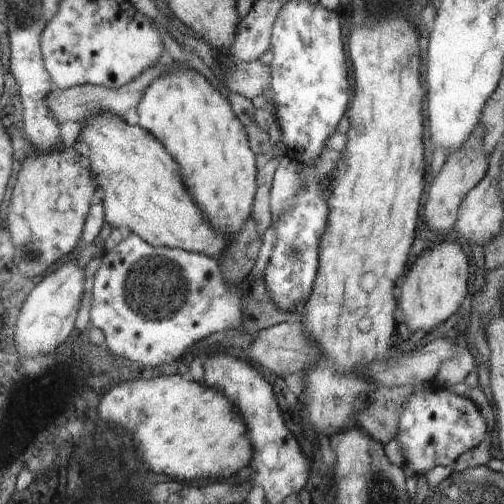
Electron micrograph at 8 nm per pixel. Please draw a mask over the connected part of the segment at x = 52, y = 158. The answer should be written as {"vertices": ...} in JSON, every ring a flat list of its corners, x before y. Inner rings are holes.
{"vertices":[[50,152,50,154,42,154,36,158,28,158,18,174,18,182,14,186,12,192,12,202,8,206,8,228,13,241,14,248,14,264,16,264,20,274,26,278,32,279,32,276,44,274,54,262,64,260,66,254,74,252,74,248,78,248,78,240,82,234,84,220,87,220,88,210,90,210,90,196,92,196,94,188,90,182,90,172,82,166,80,160,68,160,64,158,60,152],[62,194,68,194,72,198,70,210,59,212,56,208,56,202]]}

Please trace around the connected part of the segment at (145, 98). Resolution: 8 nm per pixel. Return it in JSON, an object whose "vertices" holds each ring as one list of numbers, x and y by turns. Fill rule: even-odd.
{"vertices":[[184,65,181,68,168,70,164,76,154,78,154,82,146,88,136,106,139,120,138,126,144,126,152,132,168,150,168,154,180,166,180,178,184,188,194,198,194,202,202,208,208,222,214,228,220,228,222,234,236,234,248,222,252,212,252,202,256,194,256,160,254,152,248,146,244,126,234,116,228,100,212,86,208,79,199,72]]}

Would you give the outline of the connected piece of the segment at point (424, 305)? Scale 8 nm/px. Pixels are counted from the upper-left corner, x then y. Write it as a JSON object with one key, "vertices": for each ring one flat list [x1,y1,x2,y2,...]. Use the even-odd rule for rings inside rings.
{"vertices":[[442,240,442,244,436,248,424,252,408,272,400,288,402,292,398,298,398,308,402,312,404,324,412,332,428,332,440,326,462,305,462,296,466,298,468,292,468,263,463,253,464,250,456,240]]}

